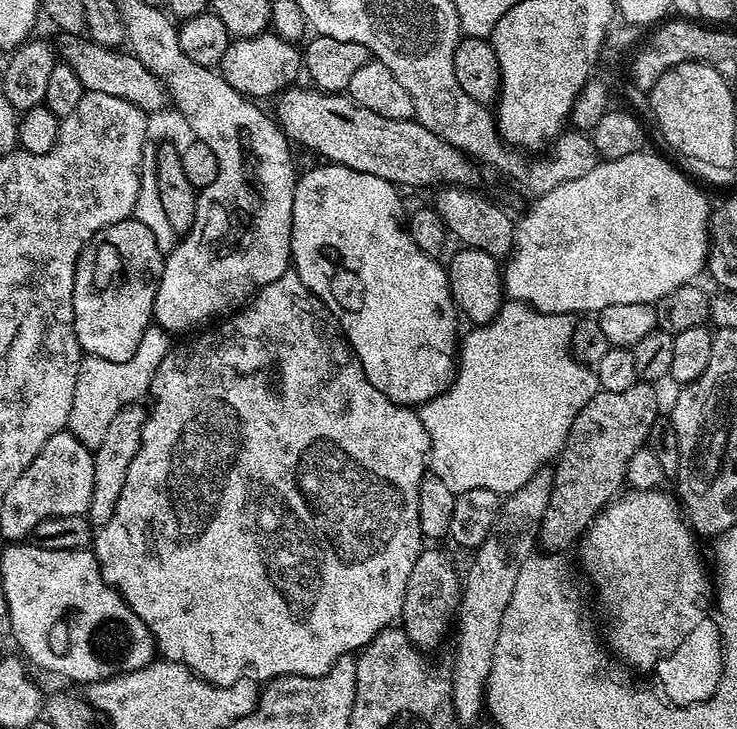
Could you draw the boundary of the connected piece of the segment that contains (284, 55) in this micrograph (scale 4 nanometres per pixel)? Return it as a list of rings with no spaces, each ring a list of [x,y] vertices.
[[[275,34],[233,39],[226,54],[222,54],[218,71],[226,82],[230,82],[230,86],[234,86],[234,90],[246,97],[272,98],[297,83],[296,75],[302,72],[302,52],[293,41],[283,40]]]

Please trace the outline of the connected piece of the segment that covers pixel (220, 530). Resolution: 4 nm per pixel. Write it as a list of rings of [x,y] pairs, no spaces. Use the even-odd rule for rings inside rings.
[[[295,270],[284,272],[282,278],[274,278],[270,286],[260,289],[243,308],[221,319],[212,327],[204,330],[209,332],[201,331],[196,334],[201,336],[193,335],[188,338],[193,340],[188,340],[177,348],[176,345],[169,347],[166,358],[162,358],[162,366],[158,366],[154,374],[150,389],[152,404],[150,403],[148,408],[148,421],[144,423],[138,454],[134,454],[134,462],[130,462],[130,470],[126,474],[126,486],[122,486],[122,498],[118,498],[118,506],[114,506],[114,514],[110,514],[110,522],[106,522],[94,536],[96,563],[100,565],[100,573],[107,584],[120,593],[130,606],[130,610],[138,614],[138,618],[142,618],[142,622],[146,624],[152,635],[155,651],[165,660],[172,660],[176,664],[186,666],[193,676],[199,676],[201,680],[218,686],[230,686],[239,680],[267,682],[273,680],[275,676],[321,676],[332,669],[338,657],[355,653],[365,644],[369,644],[383,628],[399,621],[402,602],[406,594],[406,582],[410,582],[410,570],[414,570],[414,562],[418,562],[422,551],[422,537],[418,522],[418,486],[426,475],[426,461],[429,459],[432,443],[426,426],[422,426],[419,411],[403,404],[395,404],[390,398],[386,398],[386,394],[382,394],[382,390],[374,390],[374,386],[370,386],[370,378],[366,378],[366,370],[362,370],[362,362],[348,345],[348,340],[332,316],[332,311],[308,289],[306,282],[302,282],[302,278],[298,278]]]

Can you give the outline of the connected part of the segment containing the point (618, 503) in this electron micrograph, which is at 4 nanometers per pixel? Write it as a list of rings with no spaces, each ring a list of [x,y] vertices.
[[[653,490],[650,492],[625,491],[623,494],[617,496],[612,503],[606,505],[604,510],[592,519],[591,526],[584,533],[578,544],[578,549],[580,548],[580,564],[584,567],[585,574],[590,579],[596,580],[597,586],[600,587],[600,604],[604,607],[605,614],[612,619],[612,625],[608,628],[608,640],[606,639],[606,644],[615,659],[617,656],[618,659],[625,660],[632,668],[655,669],[661,656],[666,652],[664,643],[668,640],[668,624],[664,621],[664,604],[672,604],[675,600],[704,600],[707,596],[709,599],[710,572],[709,569],[708,572],[704,569],[704,560],[700,557],[700,548],[696,543],[698,543],[697,537],[694,535],[692,529],[689,528],[688,521],[678,503],[677,497],[672,494],[667,496],[664,490]]]

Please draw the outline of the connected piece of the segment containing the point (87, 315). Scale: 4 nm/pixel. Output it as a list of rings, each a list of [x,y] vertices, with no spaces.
[[[135,218],[114,222],[114,226],[106,226],[101,232],[94,234],[94,238],[84,247],[82,254],[78,258],[76,277],[74,278],[74,334],[80,343],[81,353],[97,356],[98,358],[106,358],[110,362],[126,362],[126,358],[130,358],[130,354],[134,354],[134,350],[138,350],[138,342],[142,342],[142,334],[146,334],[146,330],[154,320],[152,314],[154,298],[156,297],[158,282],[163,269],[164,256],[154,242],[154,234],[150,234],[150,230],[146,230],[146,226],[142,226],[142,222],[138,222]]]

